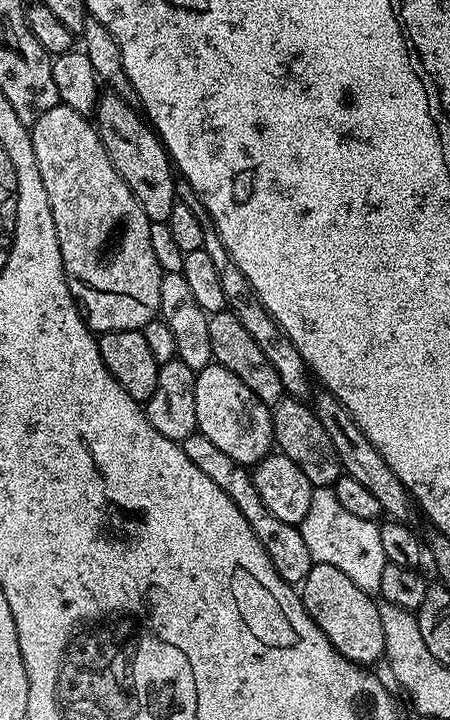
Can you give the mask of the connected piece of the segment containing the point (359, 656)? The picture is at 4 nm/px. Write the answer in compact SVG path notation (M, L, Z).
M313 563L310 574L306 574L299 589L300 601L314 618L314 622L330 638L334 650L342 654L352 664L372 666L384 655L384 639L379 618L379 603L369 593L354 584L335 566Z

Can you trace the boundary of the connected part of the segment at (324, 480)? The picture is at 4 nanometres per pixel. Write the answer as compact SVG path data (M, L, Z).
M285 395L277 404L271 405L271 409L272 438L279 455L290 458L290 462L294 462L294 466L298 466L302 474L306 474L313 489L333 487L342 475L338 450L334 450L334 442L330 442L322 422L318 422L315 411L305 401L296 400L290 395Z

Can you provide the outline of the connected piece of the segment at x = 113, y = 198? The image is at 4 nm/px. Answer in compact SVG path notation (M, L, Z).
M58 103L46 110L38 122L31 124L30 131L38 174L42 178L42 186L46 186L50 214L54 214L54 230L58 234L58 250L62 250L66 282L84 321L96 334L143 330L146 322L157 319L160 310L158 290L162 290L158 258L154 258L154 249L150 247L153 221L148 219L118 170L114 170L114 162L110 162L110 154L106 154L106 146L102 146L102 138L89 117Z

